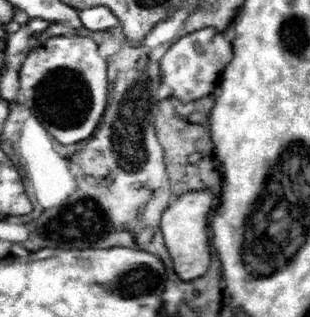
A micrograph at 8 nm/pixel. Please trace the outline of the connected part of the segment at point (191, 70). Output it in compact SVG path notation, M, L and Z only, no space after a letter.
M201 28L197 32L179 38L163 56L161 60L163 84L169 84L173 88L175 98L183 102L193 102L215 90L221 70L225 70L229 58L233 58L233 46L229 40L225 44L225 34L217 32L215 28Z

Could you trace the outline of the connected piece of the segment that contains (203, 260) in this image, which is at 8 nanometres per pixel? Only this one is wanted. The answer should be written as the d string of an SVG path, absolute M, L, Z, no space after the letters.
M195 190L181 194L161 216L161 232L165 238L165 246L173 258L173 268L181 280L195 280L203 276L211 264L211 248L207 234L207 214L213 202L211 190Z

